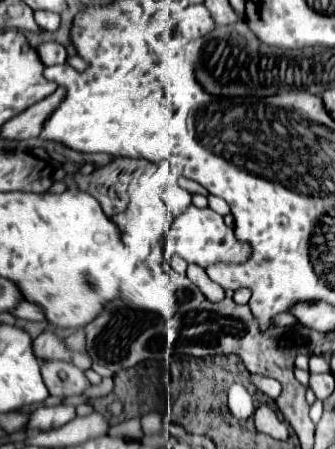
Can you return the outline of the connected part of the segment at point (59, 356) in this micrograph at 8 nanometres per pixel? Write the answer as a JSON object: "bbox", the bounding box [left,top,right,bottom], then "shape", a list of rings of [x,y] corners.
{"bbox":[32,331,90,369],"shape":[[[50,331],[38,335],[38,339],[32,341],[32,349],[40,361],[66,361],[66,363],[76,365],[78,369],[90,369],[90,357],[88,355],[72,353],[70,349],[64,347],[62,339],[58,339]]]}

